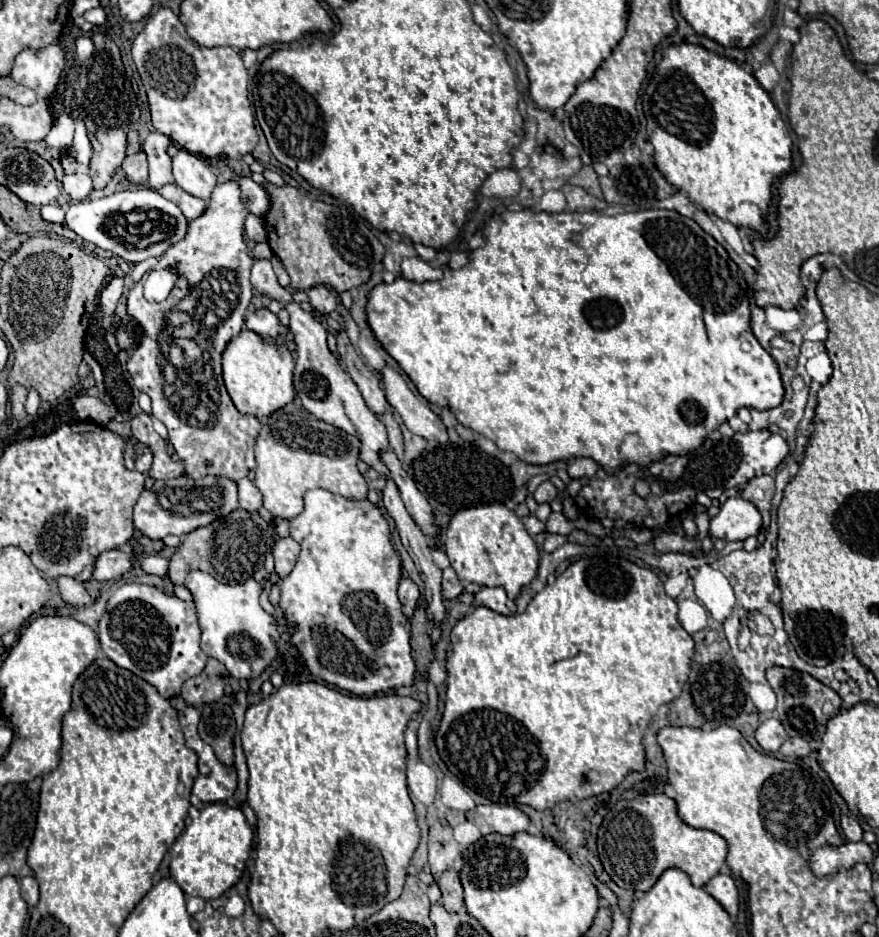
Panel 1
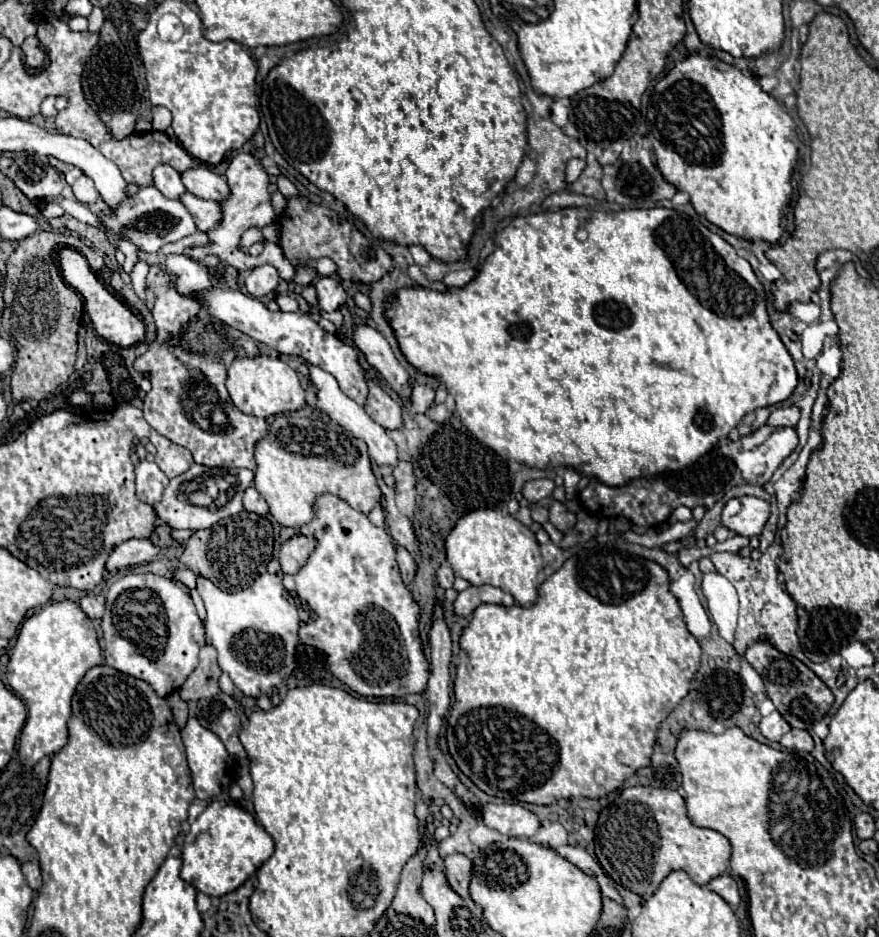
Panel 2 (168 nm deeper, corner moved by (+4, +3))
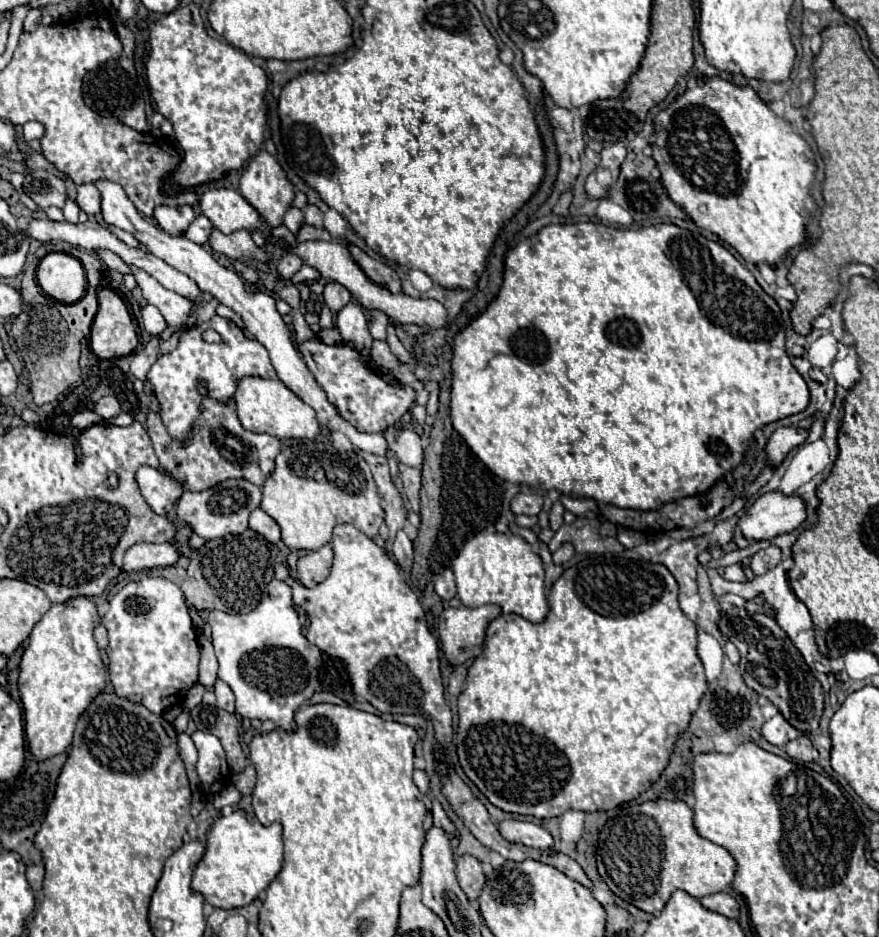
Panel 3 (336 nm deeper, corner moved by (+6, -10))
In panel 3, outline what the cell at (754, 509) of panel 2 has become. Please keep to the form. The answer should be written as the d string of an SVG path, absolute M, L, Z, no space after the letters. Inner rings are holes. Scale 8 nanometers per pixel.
M770 492L760 496L738 520L738 530L746 540L772 540L778 534L796 530L806 518L804 502L798 496Z

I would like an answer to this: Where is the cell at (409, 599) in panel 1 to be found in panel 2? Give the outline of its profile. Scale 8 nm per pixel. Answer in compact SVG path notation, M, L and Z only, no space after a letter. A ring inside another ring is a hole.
M396 545L396 561L398 561L400 573L402 573L402 581L406 585L410 585L410 581L414 579L414 573L416 573L416 561L414 561L414 557L410 555L410 551L406 547Z

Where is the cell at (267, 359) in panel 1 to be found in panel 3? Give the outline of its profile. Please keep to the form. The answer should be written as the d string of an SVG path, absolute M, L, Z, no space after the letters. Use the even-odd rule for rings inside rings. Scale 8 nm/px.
M244 376L238 380L234 404L242 426L250 432L266 432L276 438L306 438L312 440L320 434L320 424L310 406L306 406L282 380Z

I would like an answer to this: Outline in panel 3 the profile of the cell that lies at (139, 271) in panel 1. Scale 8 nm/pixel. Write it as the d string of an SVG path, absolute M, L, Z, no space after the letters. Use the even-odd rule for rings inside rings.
M146 304L146 306L142 306L142 308L140 308L140 312L142 312L144 326L146 326L146 330L148 330L150 334L158 336L158 334L166 328L166 322L164 322L164 318L162 318L162 314L158 312L158 308L156 308L156 306Z

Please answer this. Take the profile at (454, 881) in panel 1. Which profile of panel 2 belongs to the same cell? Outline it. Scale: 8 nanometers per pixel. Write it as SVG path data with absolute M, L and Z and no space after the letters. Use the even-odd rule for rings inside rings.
M454 853L444 859L444 865L446 865L446 877L450 887L458 895L468 897L468 885L472 879L472 859L464 853Z

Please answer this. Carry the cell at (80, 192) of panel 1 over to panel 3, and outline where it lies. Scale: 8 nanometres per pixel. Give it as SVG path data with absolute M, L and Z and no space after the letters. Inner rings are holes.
M80 184L78 186L78 194L76 194L76 202L78 202L80 210L86 212L88 216L100 212L98 190L94 190L94 184Z

